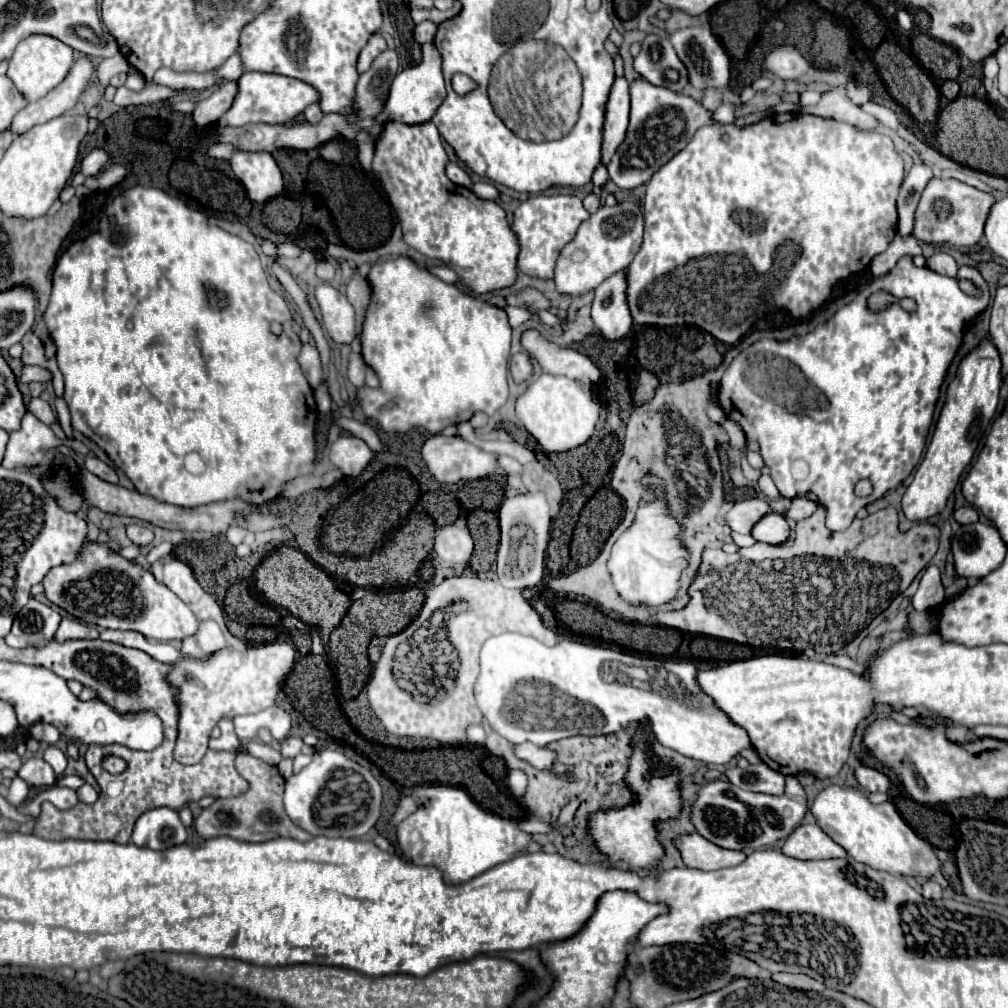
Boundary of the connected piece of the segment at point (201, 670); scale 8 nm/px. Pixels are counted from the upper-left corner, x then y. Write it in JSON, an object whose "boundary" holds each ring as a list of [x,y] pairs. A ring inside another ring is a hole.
{"boundary":[[[271,642],[249,646],[245,652],[227,646],[207,658],[181,658],[173,662],[169,676],[165,676],[175,688],[177,706],[181,708],[173,758],[179,764],[197,764],[205,756],[211,730],[221,718],[233,720],[237,712],[257,714],[273,706],[283,682],[293,670],[295,658],[297,650],[293,644]]]}

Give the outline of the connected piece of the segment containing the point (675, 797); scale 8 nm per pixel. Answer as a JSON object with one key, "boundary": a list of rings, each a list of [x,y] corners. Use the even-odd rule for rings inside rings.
{"boundary":[[[639,732],[639,736],[633,742],[633,756],[631,756],[631,766],[629,772],[625,776],[625,782],[631,786],[633,796],[637,798],[637,802],[633,806],[621,808],[621,810],[609,810],[609,812],[599,812],[595,816],[591,816],[589,820],[589,828],[591,828],[591,836],[595,840],[595,846],[599,852],[607,854],[611,860],[611,866],[621,868],[621,870],[635,870],[641,876],[651,872],[651,864],[661,860],[663,850],[657,842],[657,832],[653,826],[653,820],[665,820],[671,818],[679,812],[681,806],[681,796],[679,796],[679,774],[673,772],[667,778],[657,778],[649,772],[649,764],[647,764],[647,732]],[[651,776],[651,778],[645,778]]]}

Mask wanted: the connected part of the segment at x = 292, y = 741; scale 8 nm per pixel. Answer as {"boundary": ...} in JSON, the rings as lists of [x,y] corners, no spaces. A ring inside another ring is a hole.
{"boundary":[[[289,736],[289,738],[285,738],[285,740],[281,742],[281,754],[287,756],[287,758],[295,758],[295,756],[299,754],[301,746],[303,746],[303,740],[301,740],[301,738]]]}

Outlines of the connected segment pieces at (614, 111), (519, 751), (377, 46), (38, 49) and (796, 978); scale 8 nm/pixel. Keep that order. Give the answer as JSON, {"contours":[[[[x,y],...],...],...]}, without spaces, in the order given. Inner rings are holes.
{"contours":[[[[615,78],[605,108],[601,164],[607,166],[609,160],[613,158],[613,152],[617,152],[617,148],[625,140],[627,124],[629,124],[629,84],[625,78]]],[[[521,742],[521,744],[513,746],[513,752],[519,760],[523,760],[529,766],[537,768],[539,772],[551,772],[553,774],[553,764],[557,760],[557,754],[553,750],[535,746],[531,742]]],[[[373,34],[373,36],[369,38],[369,42],[365,44],[365,48],[361,50],[361,54],[359,54],[359,60],[357,60],[357,72],[363,74],[365,70],[369,70],[371,62],[373,62],[385,48],[387,48],[387,44],[385,44],[383,36],[381,36],[381,34]]],[[[29,36],[23,42],[19,42],[19,46],[15,48],[15,54],[9,60],[9,68],[7,68],[7,76],[13,80],[13,84],[17,86],[17,90],[29,100],[39,100],[41,96],[45,96],[49,90],[53,90],[57,84],[61,84],[61,80],[65,80],[69,68],[73,66],[73,50],[51,38],[51,36]]],[[[777,972],[771,978],[775,982],[779,982],[779,984],[785,984],[789,988],[795,988],[795,990],[815,990],[815,992],[823,992],[825,990],[825,984],[813,980],[811,976],[805,976],[805,974],[785,974],[785,972]]]]}

